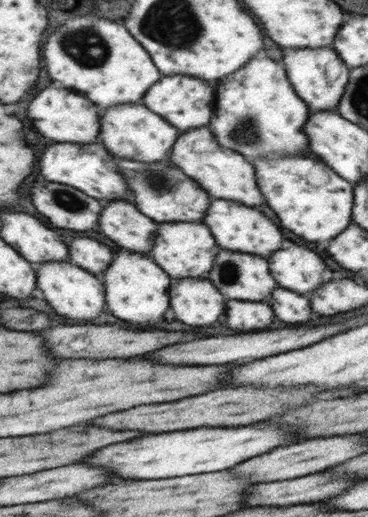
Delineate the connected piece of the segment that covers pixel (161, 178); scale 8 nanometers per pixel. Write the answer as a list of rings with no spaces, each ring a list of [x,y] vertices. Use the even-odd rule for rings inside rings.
[[[118,158],[119,170],[123,172],[130,187],[131,200],[144,215],[157,223],[170,223],[172,221],[200,223],[211,207],[212,198],[201,184],[196,183],[185,172],[170,167],[170,162],[162,161],[146,163],[134,159]]]

